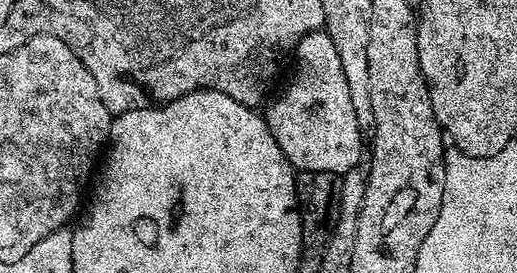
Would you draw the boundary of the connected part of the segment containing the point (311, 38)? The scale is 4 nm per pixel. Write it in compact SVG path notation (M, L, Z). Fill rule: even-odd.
M322 28L310 31L296 45L296 71L284 90L284 95L277 102L269 101L266 109L266 121L278 148L286 156L293 171L330 172L342 176L350 168L361 165L360 137L362 131L358 116L354 116L354 103L350 100L350 84L346 84L346 75L342 72L342 60L334 48L334 40Z

